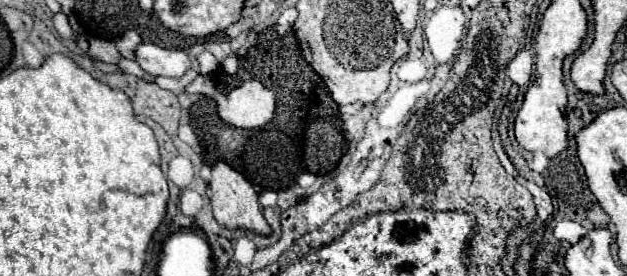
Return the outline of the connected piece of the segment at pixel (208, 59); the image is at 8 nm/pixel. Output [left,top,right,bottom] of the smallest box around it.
[198,52,218,76]

